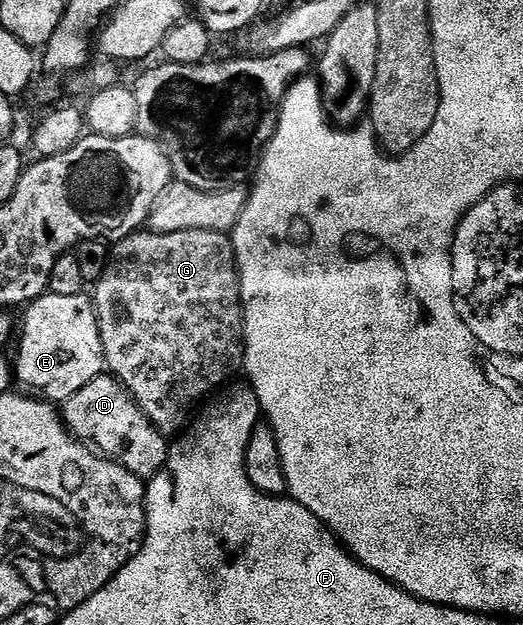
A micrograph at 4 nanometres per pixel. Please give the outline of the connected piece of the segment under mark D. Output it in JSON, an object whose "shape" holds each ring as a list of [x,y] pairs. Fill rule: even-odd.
{"shape":[[[103,375],[80,387],[61,406],[60,416],[70,434],[89,443],[101,456],[117,461],[132,475],[149,479],[166,465],[167,438],[144,416],[129,391],[115,377]]]}

